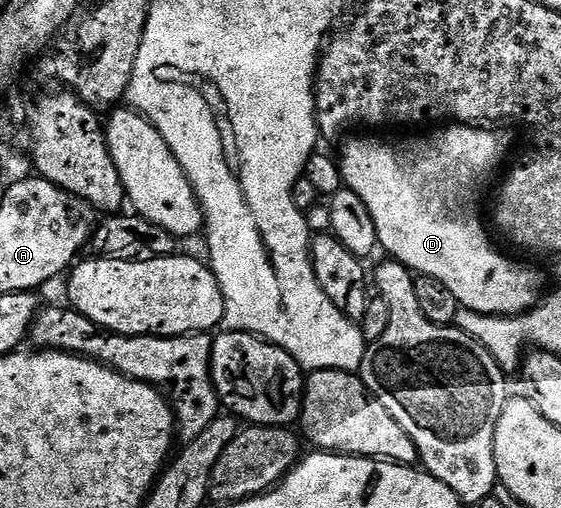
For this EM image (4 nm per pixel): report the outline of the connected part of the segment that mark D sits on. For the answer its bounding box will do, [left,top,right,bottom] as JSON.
[337,125,544,317]

